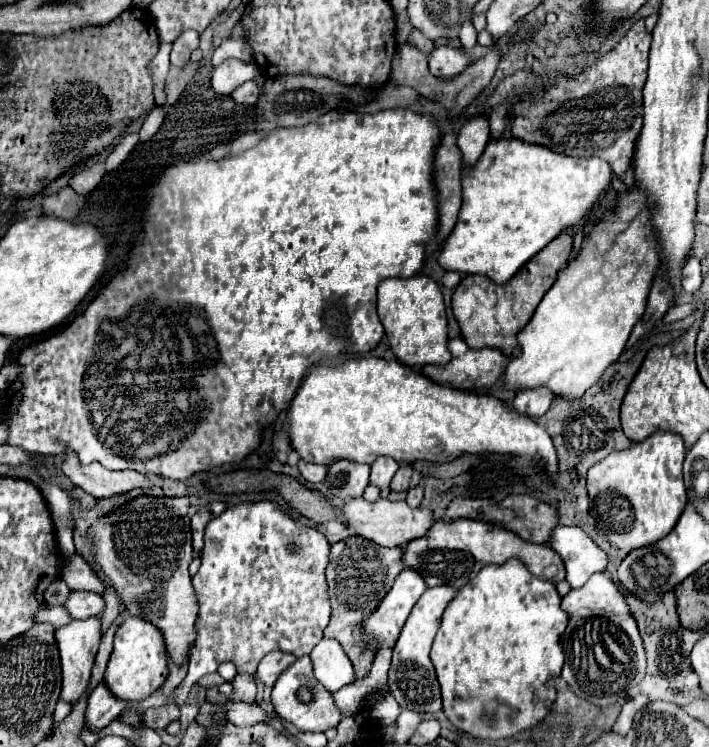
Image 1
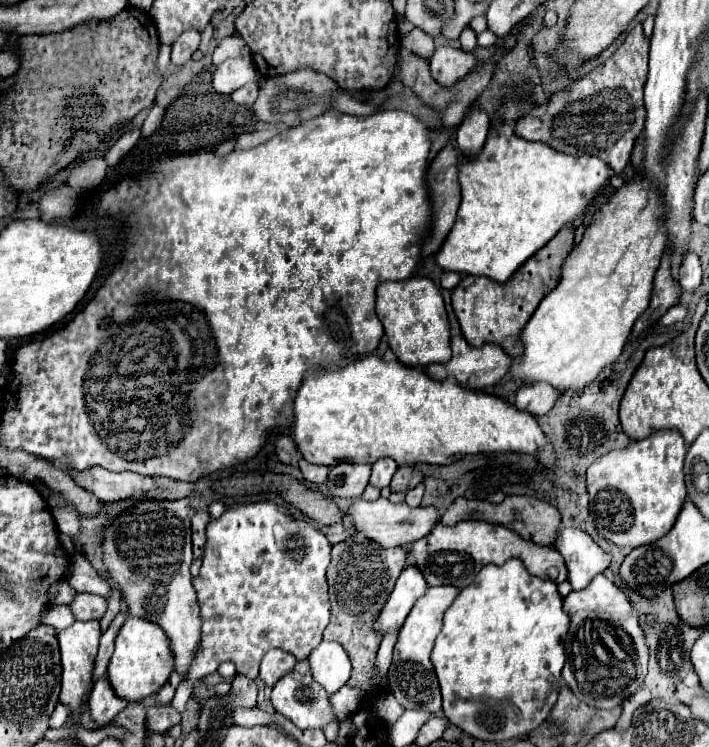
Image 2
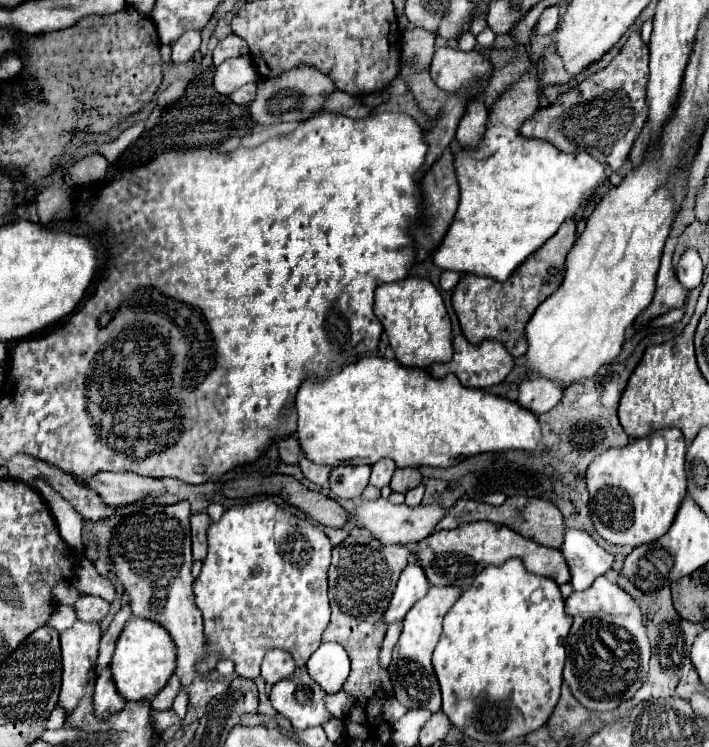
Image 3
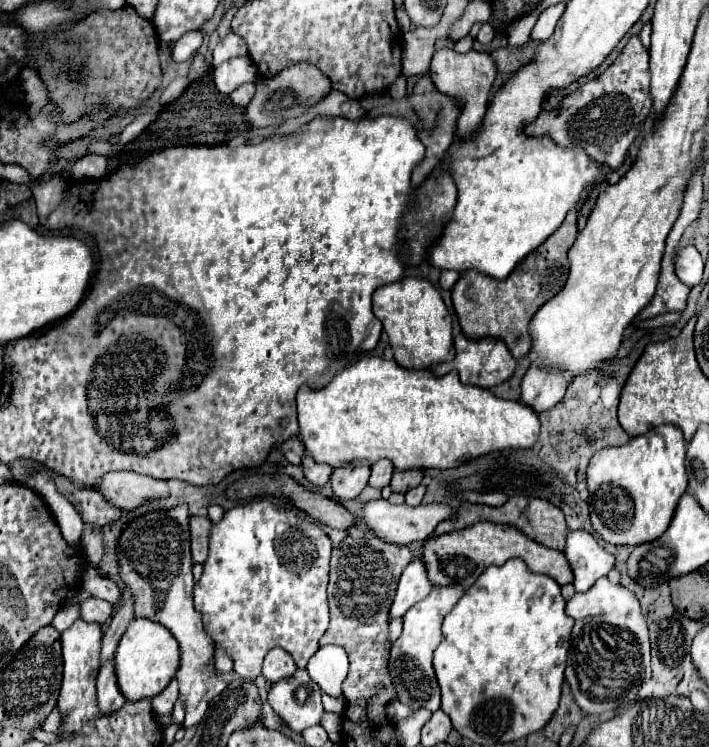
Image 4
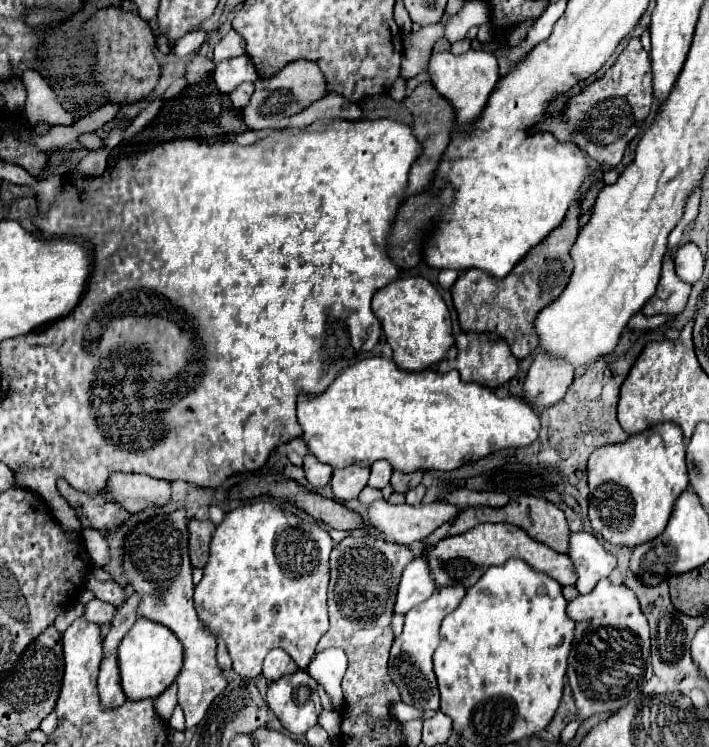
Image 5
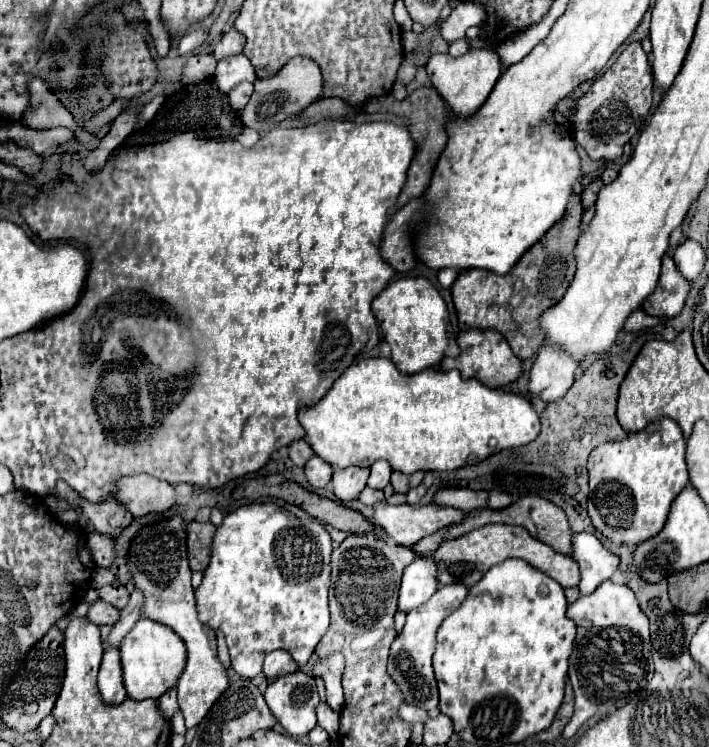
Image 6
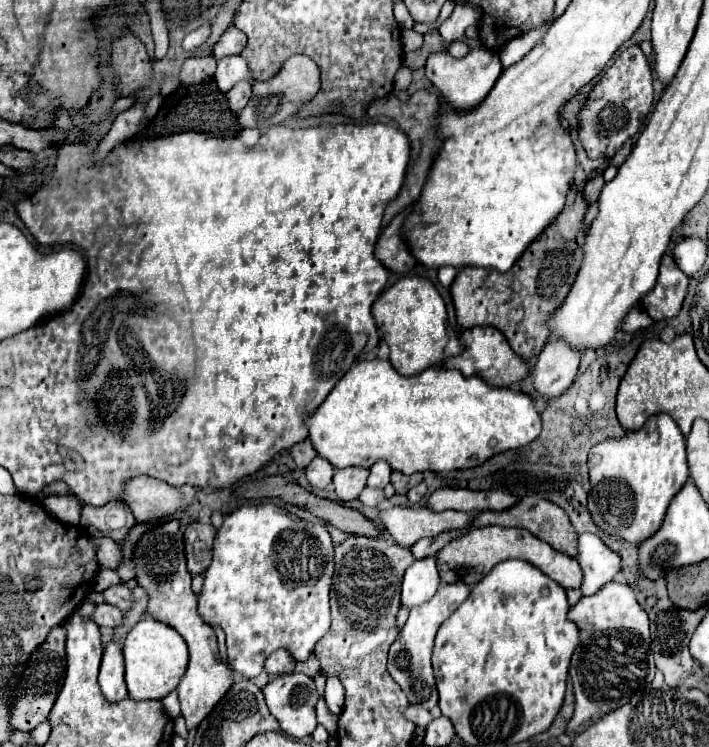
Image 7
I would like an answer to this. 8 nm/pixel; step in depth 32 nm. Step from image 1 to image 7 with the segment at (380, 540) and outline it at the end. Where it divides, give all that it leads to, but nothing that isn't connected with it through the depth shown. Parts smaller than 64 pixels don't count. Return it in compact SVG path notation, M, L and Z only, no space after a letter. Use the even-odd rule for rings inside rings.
M394 506L380 514L384 530L400 544L410 548L420 538L432 538L450 530L466 530L474 520L474 514L466 512L432 512L428 508L402 508Z

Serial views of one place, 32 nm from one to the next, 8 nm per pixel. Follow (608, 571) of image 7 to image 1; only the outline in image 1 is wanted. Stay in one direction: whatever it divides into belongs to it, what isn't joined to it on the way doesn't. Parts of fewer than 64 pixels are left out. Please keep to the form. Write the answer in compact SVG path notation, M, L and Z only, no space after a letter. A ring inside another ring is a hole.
M558 526L550 546L562 556L572 588L582 588L592 574L606 570L608 554L582 528Z

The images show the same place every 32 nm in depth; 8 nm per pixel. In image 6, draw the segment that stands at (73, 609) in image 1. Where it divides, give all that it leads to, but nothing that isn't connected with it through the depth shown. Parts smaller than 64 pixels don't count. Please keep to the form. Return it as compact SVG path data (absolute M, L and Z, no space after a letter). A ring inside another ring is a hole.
M104 600L94 602L92 608L90 608L90 612L88 612L88 620L92 620L92 622L98 624L98 626L116 624L116 618L120 618L120 610L114 608L112 604L104 602Z

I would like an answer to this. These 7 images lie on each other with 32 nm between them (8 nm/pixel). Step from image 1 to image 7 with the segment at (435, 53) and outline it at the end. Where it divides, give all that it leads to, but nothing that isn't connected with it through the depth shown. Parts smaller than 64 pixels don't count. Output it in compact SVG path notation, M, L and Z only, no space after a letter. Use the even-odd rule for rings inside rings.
M484 48L470 50L464 58L452 58L448 52L434 52L428 56L428 62L426 62L428 80L446 96L446 100L454 108L460 108L460 110L468 110L480 104L486 98L486 94L492 90L500 74L502 74L502 64L498 54L488 52Z

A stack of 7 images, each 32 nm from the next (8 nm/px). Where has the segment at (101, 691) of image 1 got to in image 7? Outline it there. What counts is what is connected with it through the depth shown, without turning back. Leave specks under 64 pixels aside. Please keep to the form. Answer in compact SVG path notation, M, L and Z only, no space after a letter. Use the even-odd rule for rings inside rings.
M108 642L102 656L100 676L98 684L102 688L102 694L110 702L118 702L128 696L126 684L124 684L124 654L122 654L122 642Z

